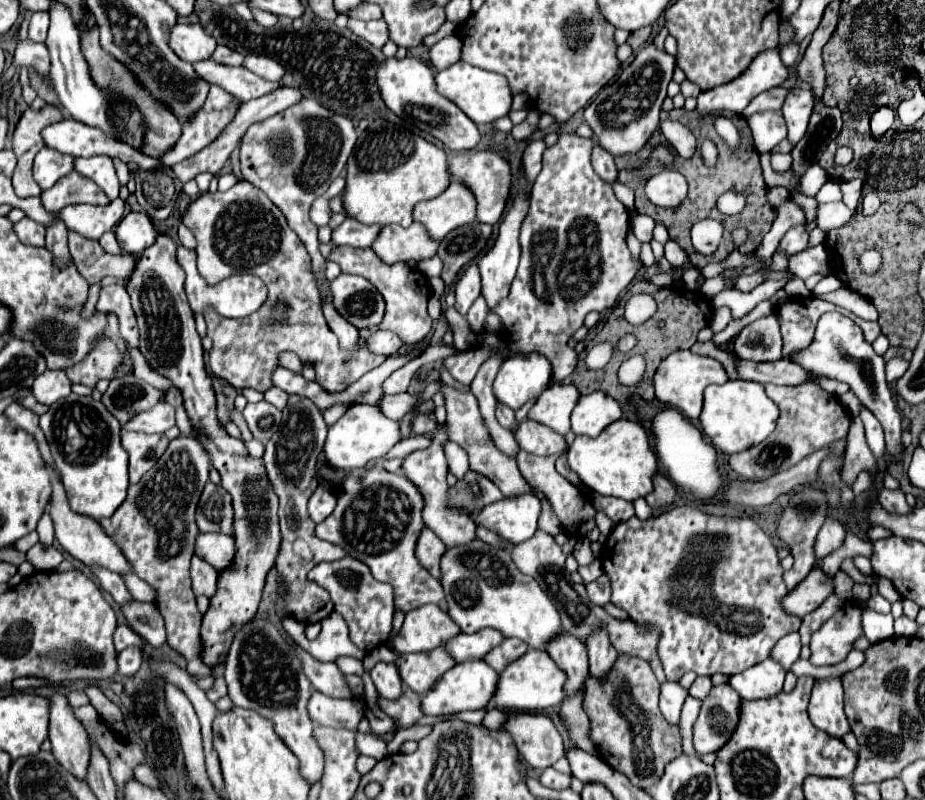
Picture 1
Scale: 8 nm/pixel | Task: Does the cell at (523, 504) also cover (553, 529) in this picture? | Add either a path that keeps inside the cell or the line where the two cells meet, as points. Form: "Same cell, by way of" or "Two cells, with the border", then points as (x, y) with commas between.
Two cells, with the border (535, 492), (535, 494), (541, 499), (542, 502), (542, 512), (538, 521), (538, 530)

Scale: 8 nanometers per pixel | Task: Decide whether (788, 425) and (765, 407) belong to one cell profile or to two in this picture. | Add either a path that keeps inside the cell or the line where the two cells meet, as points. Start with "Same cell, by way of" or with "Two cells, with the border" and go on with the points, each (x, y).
Two cells, with the border (731, 456), (759, 445), (776, 430), (780, 418), (780, 408), (766, 393), (765, 386)

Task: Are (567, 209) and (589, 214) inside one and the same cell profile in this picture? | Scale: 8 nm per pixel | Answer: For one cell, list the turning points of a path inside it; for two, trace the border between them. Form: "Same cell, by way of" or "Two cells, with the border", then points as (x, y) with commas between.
Same cell, by way of (578, 211)

